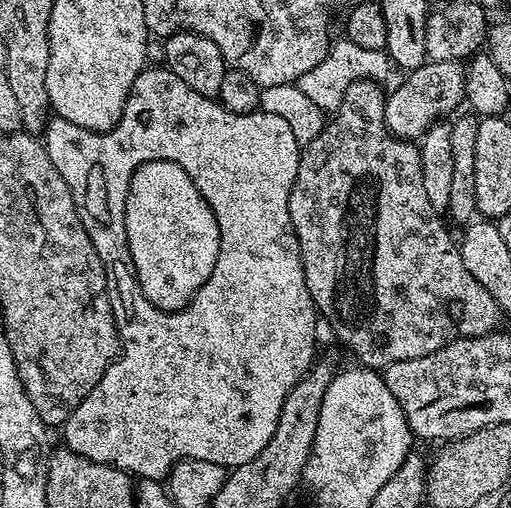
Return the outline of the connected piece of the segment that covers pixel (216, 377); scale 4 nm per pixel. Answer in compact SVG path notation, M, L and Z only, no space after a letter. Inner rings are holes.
M149 66L139 74L139 78L135 78L123 114L110 132L92 132L83 126L75 126L75 122L67 122L62 116L54 115L45 125L43 143L51 162L55 162L55 170L59 170L59 174L63 174L63 182L67 182L67 186L71 190L79 218L83 222L99 258L105 263L107 291L113 307L113 317L117 323L119 337L117 359L105 371L103 378L99 378L99 382L93 387L91 394L87 394L87 398L83 398L83 402L71 414L71 418L65 421L63 425L64 443L72 452L91 462L110 464L112 468L121 468L134 477L158 482L164 481L170 470L180 460L215 462L227 470L243 466L243 462L251 462L251 458L258 456L263 450L263 446L267 446L267 442L271 442L287 394L309 373L309 369L313 367L315 357L318 355L316 352L319 313L317 304L311 298L311 290L307 290L307 278L303 270L299 238L295 234L295 226L291 222L291 210L289 209L289 191L295 186L295 174L299 174L303 147L295 138L295 134L291 134L291 126L287 126L287 122L283 122L283 118L279 118L279 114L267 114L260 110L247 114L235 114L224 108L214 97L204 96L191 90L191 86L187 86L187 82L183 82L183 78L179 78L168 68ZM152 160L177 163L187 172L191 182L198 188L199 194L214 212L221 235L218 260L215 262L215 268L211 271L211 276L207 278L206 284L195 293L193 300L180 312L164 312L157 309L144 297L140 290L140 282L134 272L131 250L128 249L124 214L129 183L132 182L133 172L141 164L149 163Z

